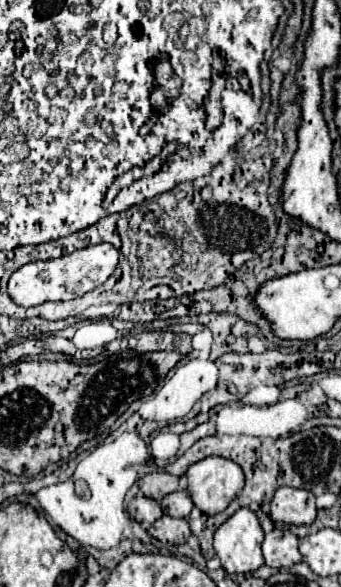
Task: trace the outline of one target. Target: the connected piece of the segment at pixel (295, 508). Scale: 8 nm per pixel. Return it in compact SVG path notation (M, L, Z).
M282 486L272 498L272 522L276 524L312 524L316 520L314 494L310 490L298 490Z

